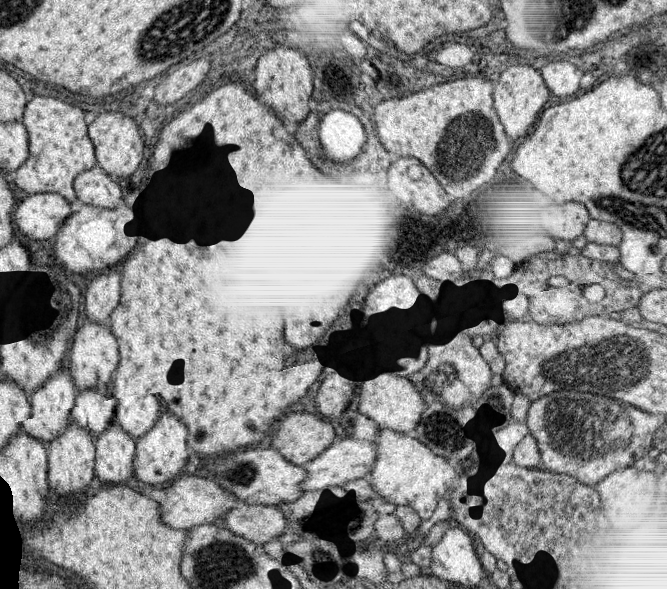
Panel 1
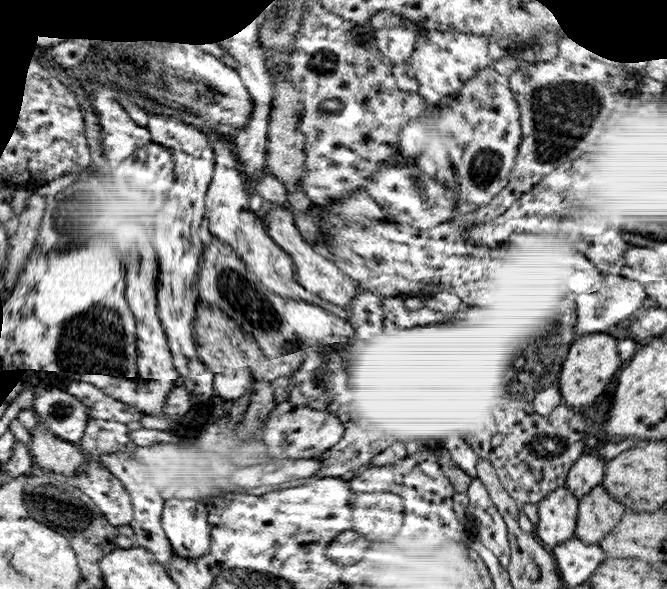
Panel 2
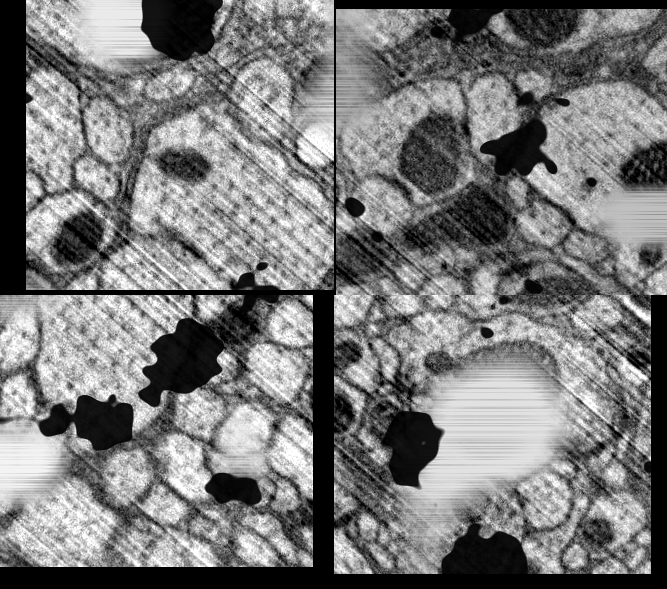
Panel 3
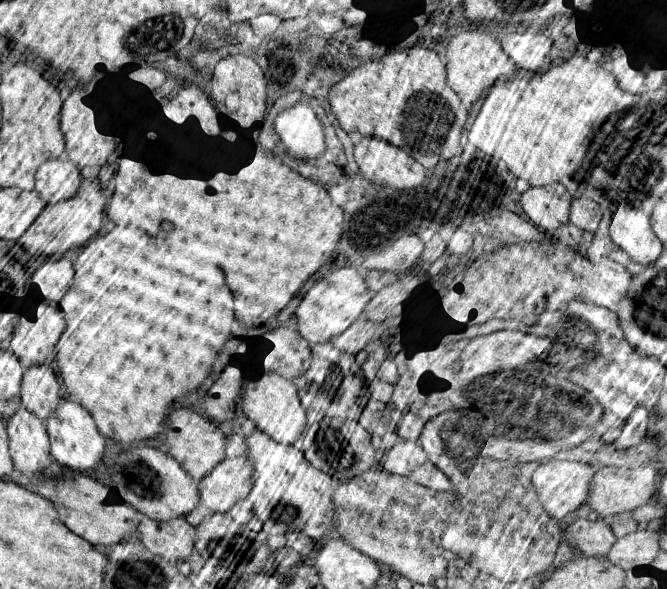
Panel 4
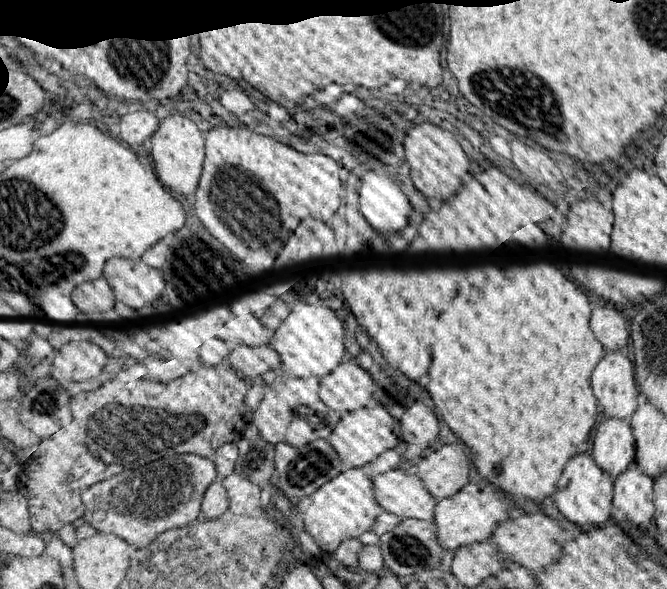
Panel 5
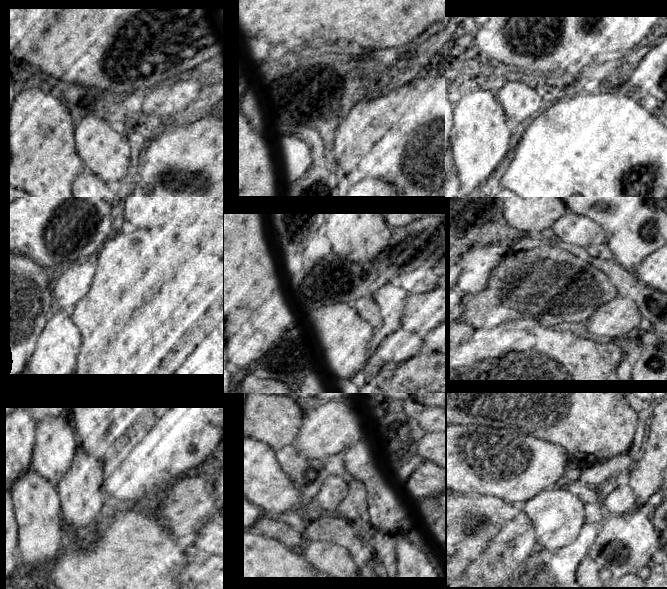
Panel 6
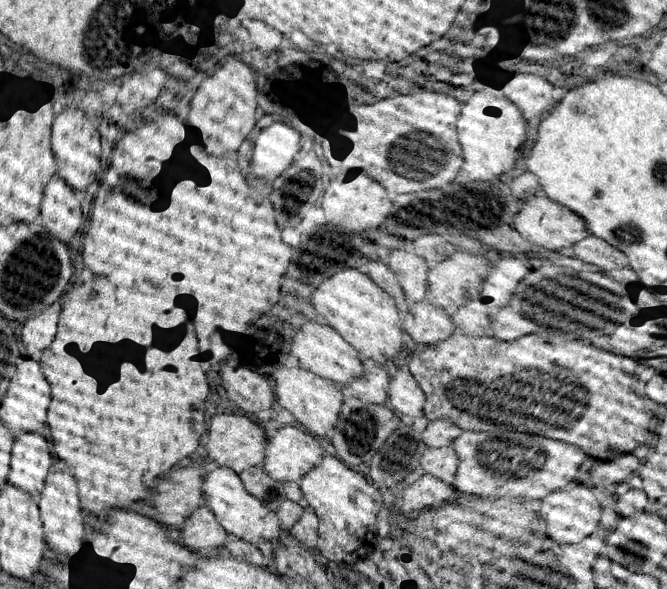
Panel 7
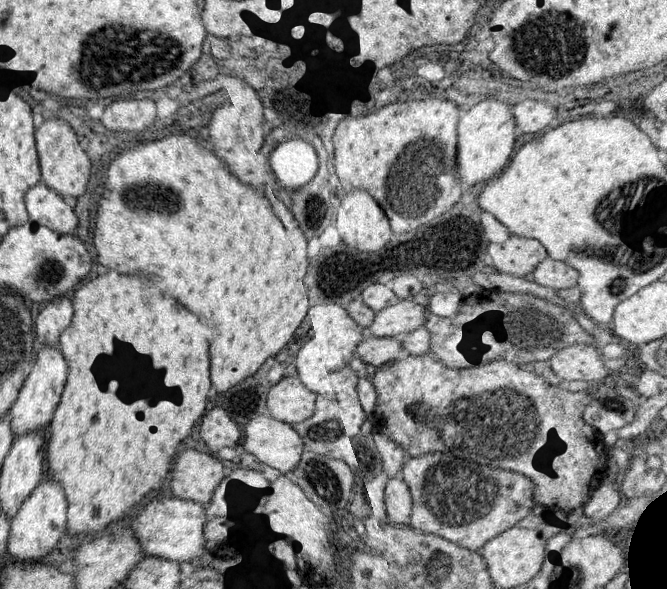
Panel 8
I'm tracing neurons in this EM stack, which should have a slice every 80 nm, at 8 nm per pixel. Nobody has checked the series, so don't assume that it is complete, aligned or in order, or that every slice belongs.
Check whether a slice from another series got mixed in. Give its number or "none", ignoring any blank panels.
2

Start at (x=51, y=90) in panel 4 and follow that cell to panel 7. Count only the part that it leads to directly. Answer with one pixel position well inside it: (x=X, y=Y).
(x=18, y=167)

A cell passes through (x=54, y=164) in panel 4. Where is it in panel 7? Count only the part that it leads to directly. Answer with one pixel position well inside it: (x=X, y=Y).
(x=57, y=210)

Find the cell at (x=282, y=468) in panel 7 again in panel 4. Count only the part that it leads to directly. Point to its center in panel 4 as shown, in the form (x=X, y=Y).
(x=228, y=483)

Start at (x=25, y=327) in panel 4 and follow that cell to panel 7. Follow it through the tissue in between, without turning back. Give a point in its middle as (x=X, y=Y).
(x=23, y=410)

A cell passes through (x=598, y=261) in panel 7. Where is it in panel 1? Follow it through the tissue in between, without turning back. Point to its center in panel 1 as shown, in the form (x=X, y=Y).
(x=601, y=233)

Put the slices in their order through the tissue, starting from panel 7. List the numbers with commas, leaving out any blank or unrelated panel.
7, 6, 3, 8, 5, 1, 4

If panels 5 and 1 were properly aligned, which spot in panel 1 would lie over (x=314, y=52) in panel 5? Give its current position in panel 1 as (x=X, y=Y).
(x=376, y=0)

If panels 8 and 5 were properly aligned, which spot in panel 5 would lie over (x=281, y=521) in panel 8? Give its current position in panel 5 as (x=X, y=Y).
(x=348, y=519)

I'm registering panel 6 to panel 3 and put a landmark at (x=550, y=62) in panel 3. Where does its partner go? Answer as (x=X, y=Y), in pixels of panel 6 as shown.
(x=538, y=75)

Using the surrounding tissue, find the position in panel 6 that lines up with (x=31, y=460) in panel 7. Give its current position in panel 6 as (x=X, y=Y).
(x=54, y=462)

